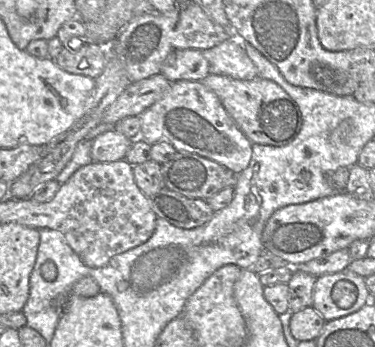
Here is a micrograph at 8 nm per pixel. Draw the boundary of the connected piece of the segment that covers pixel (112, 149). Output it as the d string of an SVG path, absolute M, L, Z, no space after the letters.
M115 130L97 135L92 141L92 162L114 162L125 159L132 140Z

